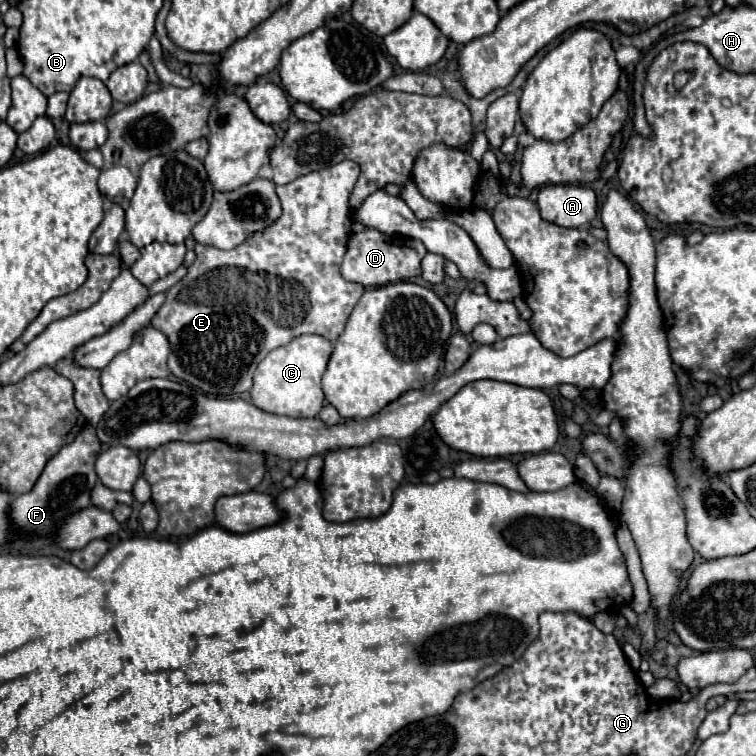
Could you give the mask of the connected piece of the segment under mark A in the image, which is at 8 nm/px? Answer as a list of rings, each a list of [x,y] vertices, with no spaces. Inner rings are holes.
[[[545,185],[539,189],[537,207],[549,223],[585,227],[597,215],[597,197],[587,185]]]

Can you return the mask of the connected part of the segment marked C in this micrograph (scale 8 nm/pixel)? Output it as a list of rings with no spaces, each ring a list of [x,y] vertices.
[[[301,335],[291,343],[273,349],[257,367],[251,387],[251,403],[259,409],[287,417],[317,417],[323,407],[321,375],[327,367],[333,345],[319,335]]]

